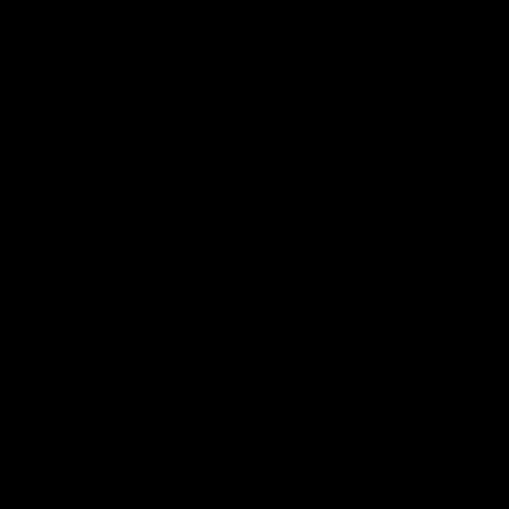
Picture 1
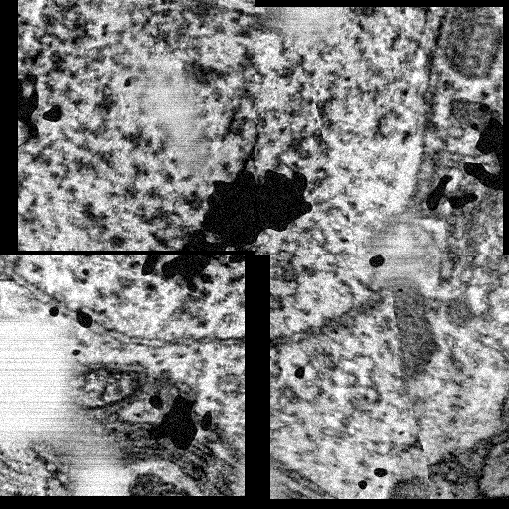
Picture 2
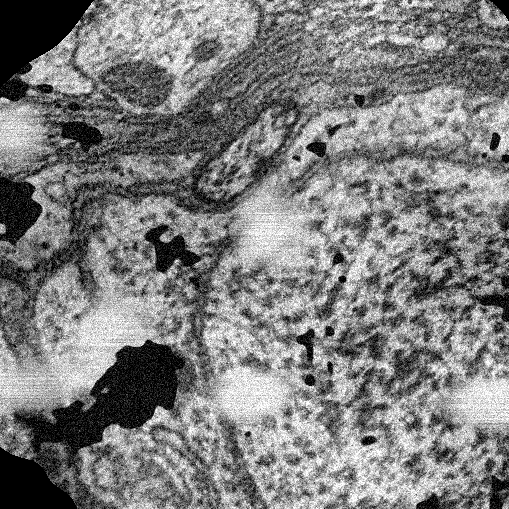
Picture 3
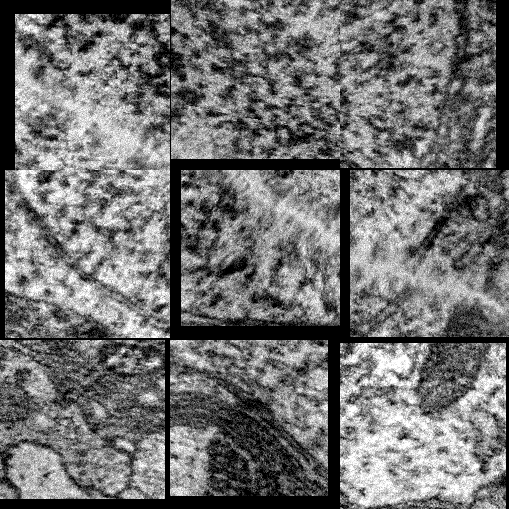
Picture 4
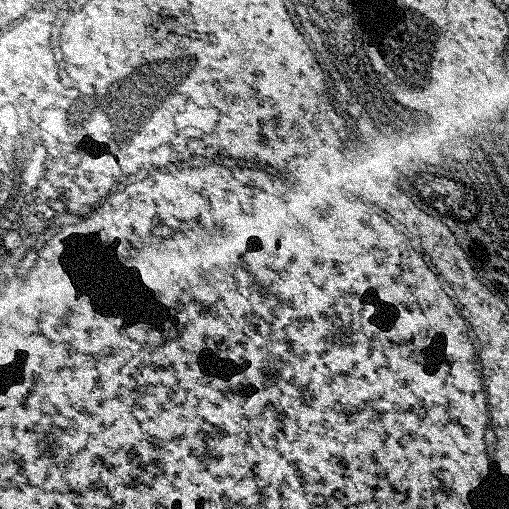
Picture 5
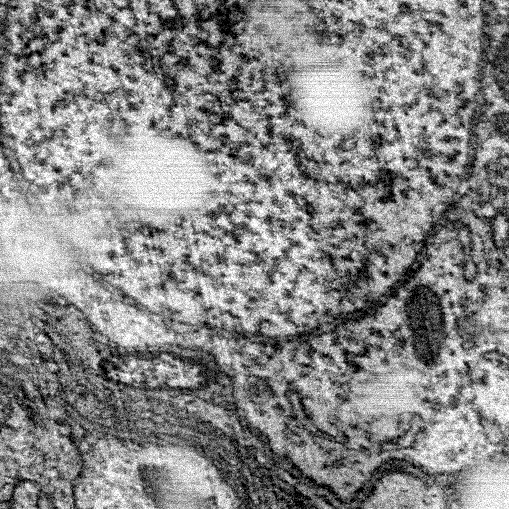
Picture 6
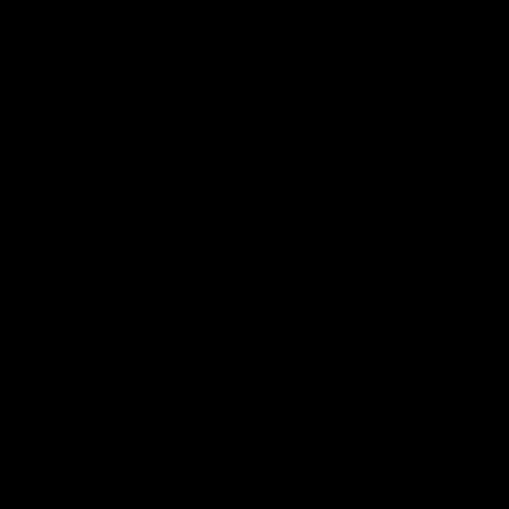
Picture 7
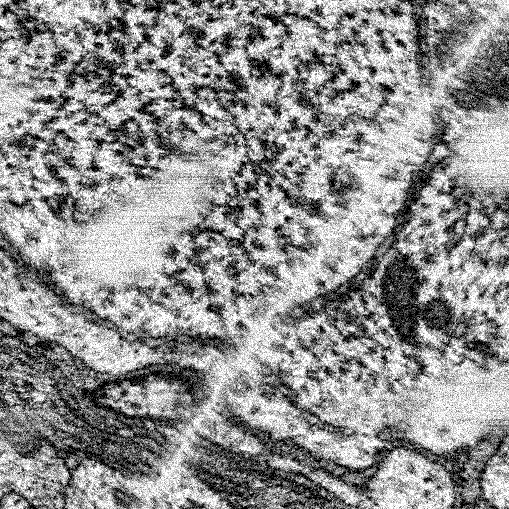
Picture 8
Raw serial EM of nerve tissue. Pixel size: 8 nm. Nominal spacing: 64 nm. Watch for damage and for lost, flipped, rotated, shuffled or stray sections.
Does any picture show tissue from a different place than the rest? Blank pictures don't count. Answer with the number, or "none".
none

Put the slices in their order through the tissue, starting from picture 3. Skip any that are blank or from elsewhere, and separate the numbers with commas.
3, 8, 6, 2, 5, 4

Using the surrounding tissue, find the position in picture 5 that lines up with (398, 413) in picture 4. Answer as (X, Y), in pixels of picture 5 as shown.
(217, 68)

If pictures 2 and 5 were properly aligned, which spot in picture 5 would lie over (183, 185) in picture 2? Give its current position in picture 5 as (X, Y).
(292, 358)

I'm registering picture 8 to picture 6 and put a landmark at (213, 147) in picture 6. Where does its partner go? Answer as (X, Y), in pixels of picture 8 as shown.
(168, 154)

